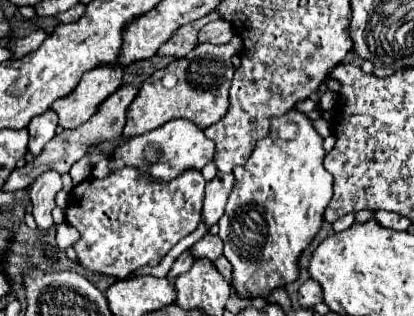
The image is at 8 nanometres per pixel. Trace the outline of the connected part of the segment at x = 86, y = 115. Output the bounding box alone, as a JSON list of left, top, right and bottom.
[51,66,123,128]

